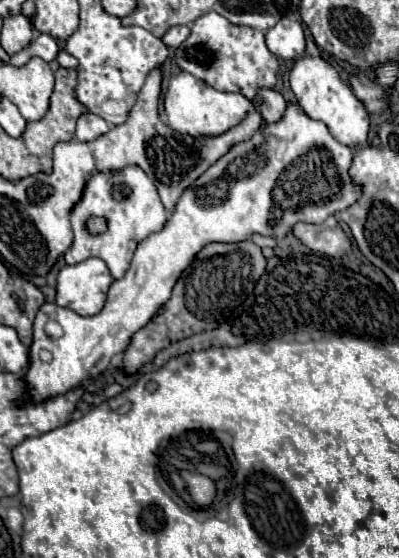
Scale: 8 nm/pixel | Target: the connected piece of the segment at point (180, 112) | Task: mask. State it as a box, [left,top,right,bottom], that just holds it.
[163,71,251,137]

